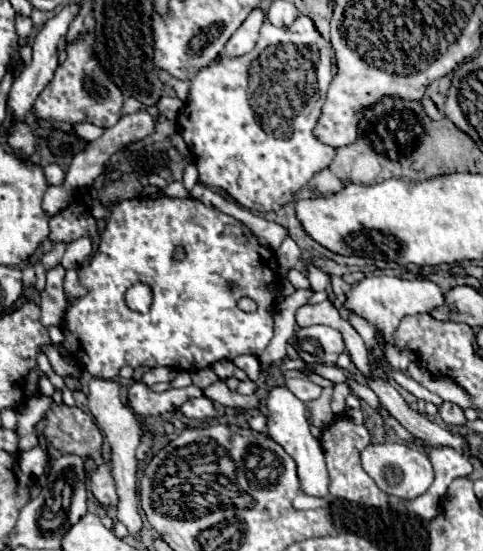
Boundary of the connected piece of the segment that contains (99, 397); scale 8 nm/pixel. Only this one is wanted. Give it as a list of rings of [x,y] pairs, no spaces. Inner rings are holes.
[[[90,381],[90,395],[88,395],[88,407],[90,413],[96,419],[96,425],[104,433],[106,441],[112,447],[112,465],[114,465],[114,481],[116,481],[116,493],[120,497],[118,501],[118,521],[128,527],[132,535],[136,535],[142,527],[142,519],[138,513],[138,497],[136,497],[136,447],[140,443],[140,425],[136,415],[122,405],[120,401],[120,385],[116,381]]]

